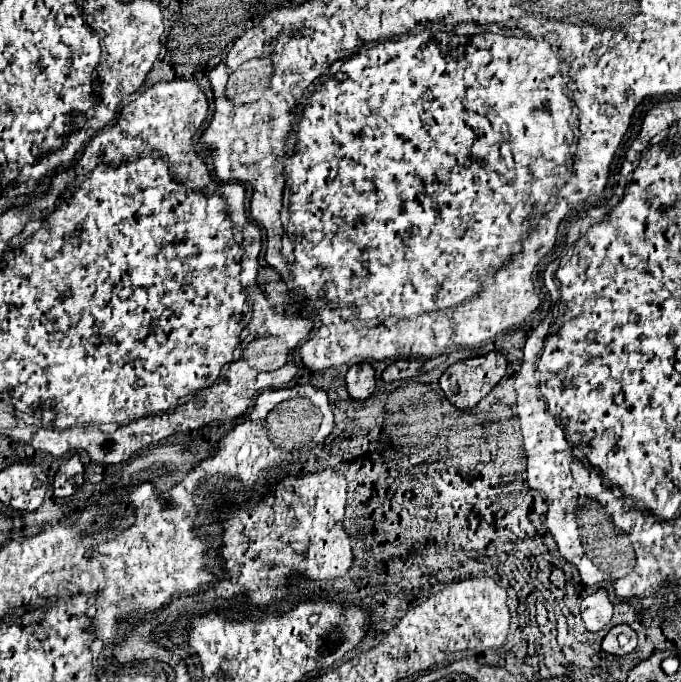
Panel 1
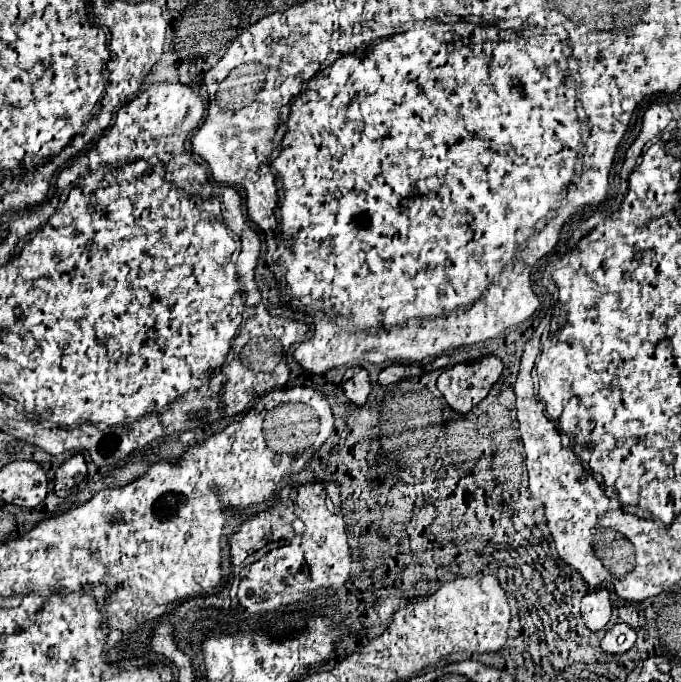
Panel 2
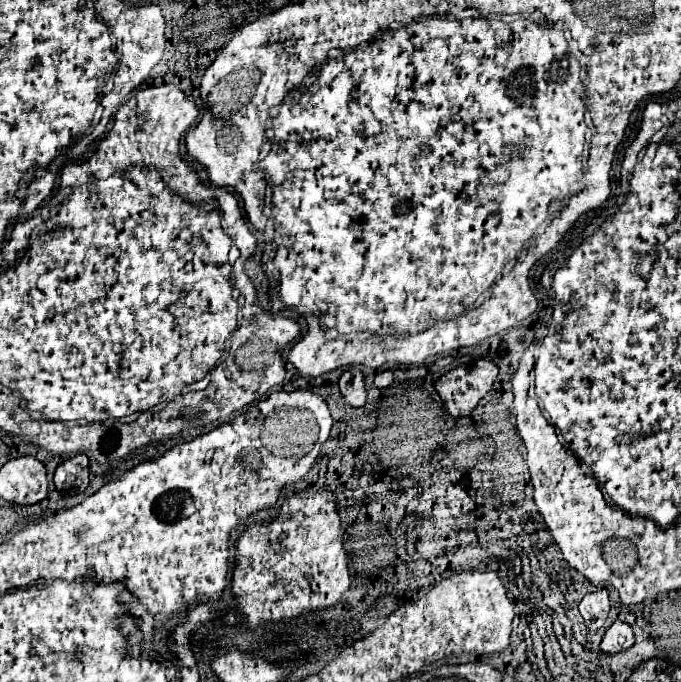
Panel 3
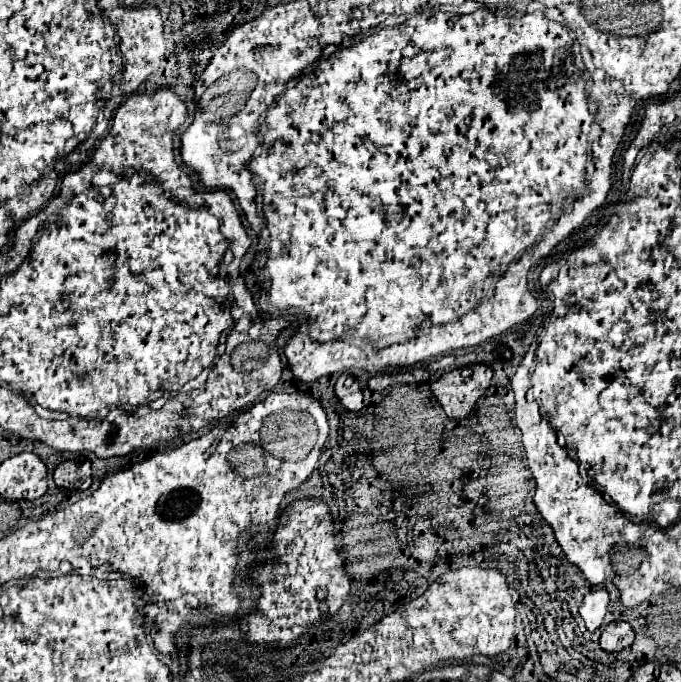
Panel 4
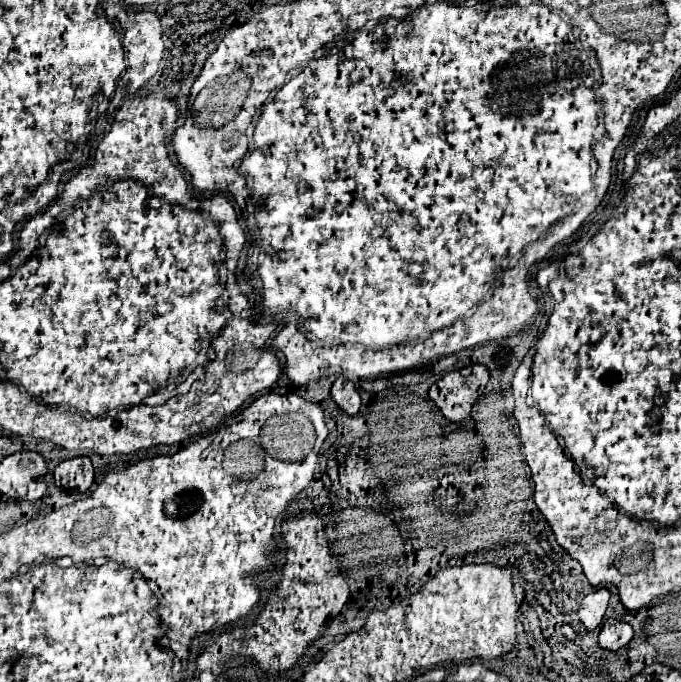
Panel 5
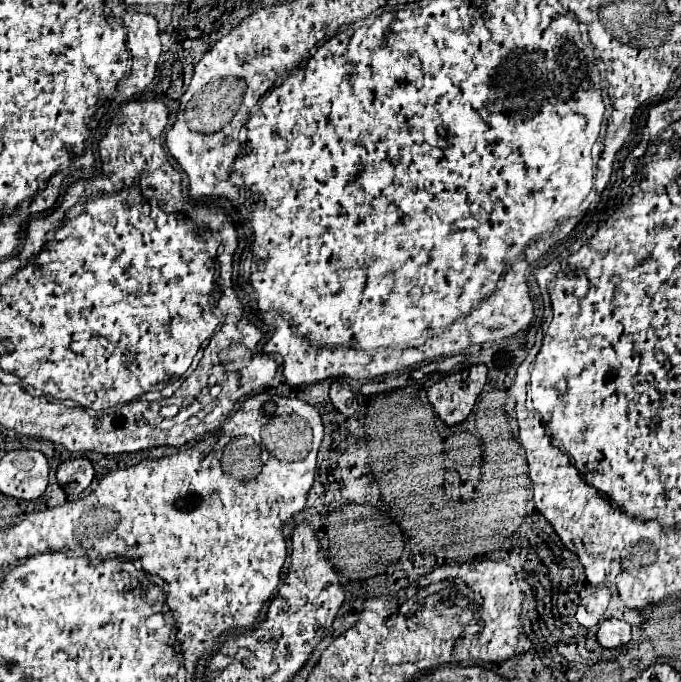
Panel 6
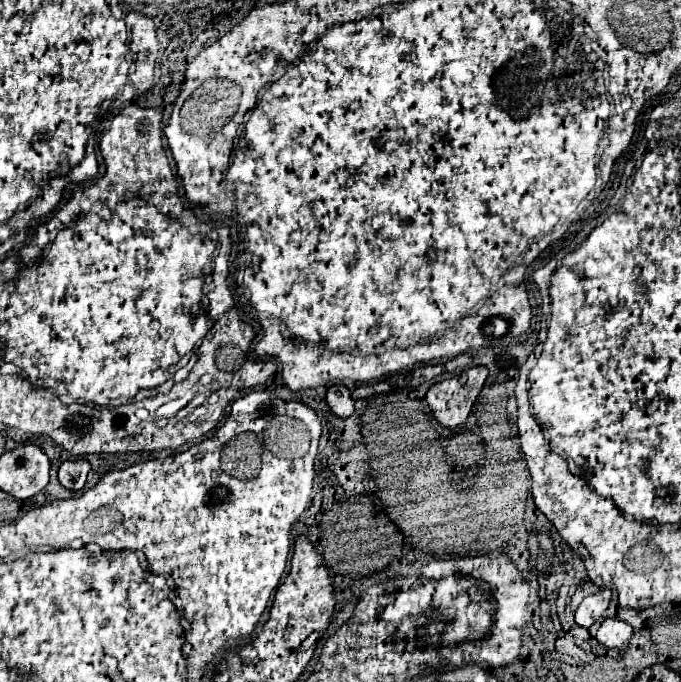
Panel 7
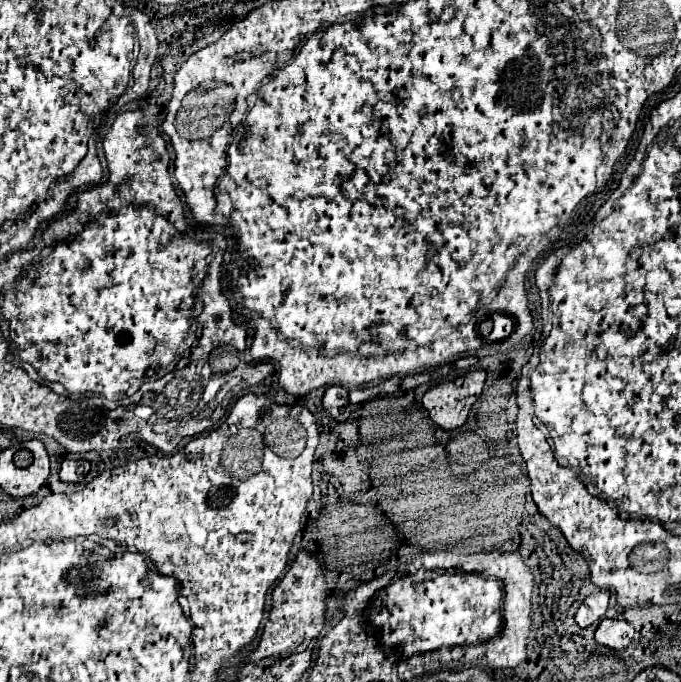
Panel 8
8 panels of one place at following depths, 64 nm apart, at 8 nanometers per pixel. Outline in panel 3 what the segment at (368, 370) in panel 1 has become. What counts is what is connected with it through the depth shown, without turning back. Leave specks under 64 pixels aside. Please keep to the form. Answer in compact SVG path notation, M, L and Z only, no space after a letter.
M352 368L352 370L346 370L342 376L340 376L340 394L342 398L354 406L354 408L360 408L364 406L366 402L366 388L364 388L364 376L360 370Z

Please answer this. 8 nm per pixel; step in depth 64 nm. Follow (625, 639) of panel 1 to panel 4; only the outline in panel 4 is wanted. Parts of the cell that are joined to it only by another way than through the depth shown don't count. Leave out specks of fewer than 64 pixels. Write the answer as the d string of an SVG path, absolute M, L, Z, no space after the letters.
M610 622L604 626L600 636L600 646L606 652L618 652L634 642L634 630L628 622Z

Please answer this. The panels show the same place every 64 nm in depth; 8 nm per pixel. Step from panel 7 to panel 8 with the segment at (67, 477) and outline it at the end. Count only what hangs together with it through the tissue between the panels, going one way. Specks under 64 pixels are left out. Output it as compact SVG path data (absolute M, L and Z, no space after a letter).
M64 460L60 470L60 480L64 482L82 482L90 470L88 460Z

